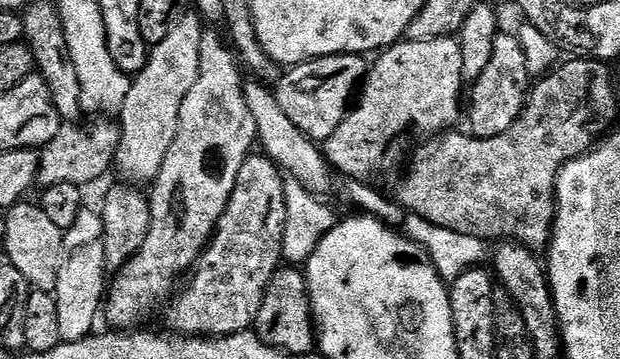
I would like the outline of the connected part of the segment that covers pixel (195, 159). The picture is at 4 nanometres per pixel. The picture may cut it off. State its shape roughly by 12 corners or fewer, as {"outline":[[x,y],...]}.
{"outline":[[202,30],[147,241],[103,315],[140,328],[192,272],[258,142],[238,56]]}

